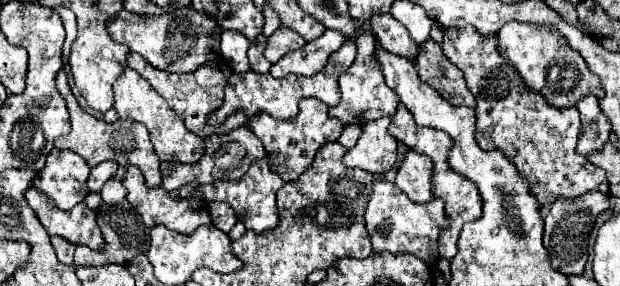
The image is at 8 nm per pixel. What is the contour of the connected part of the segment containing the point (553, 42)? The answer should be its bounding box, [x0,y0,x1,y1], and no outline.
[498,23,604,107]

